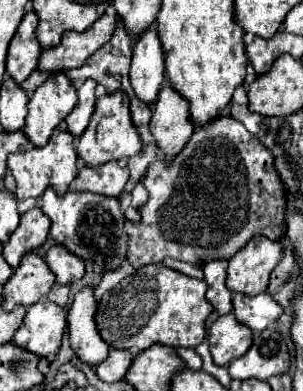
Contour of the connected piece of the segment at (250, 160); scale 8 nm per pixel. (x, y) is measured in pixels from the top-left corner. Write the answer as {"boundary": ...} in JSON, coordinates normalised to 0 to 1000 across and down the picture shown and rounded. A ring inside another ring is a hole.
{"boundary":[[[752,294],[713,299],[680,320],[647,320],[634,350],[581,407],[541,417],[541,396],[528,396],[488,432],[495,437],[469,468],[495,504],[455,535],[462,565],[416,560],[409,570],[409,591],[422,601],[416,668],[442,688],[488,673],[528,678],[548,657],[673,678],[700,662],[759,662],[838,601],[871,601],[898,616],[924,616],[944,601],[937,473],[911,448],[898,391],[792,309]]]}

